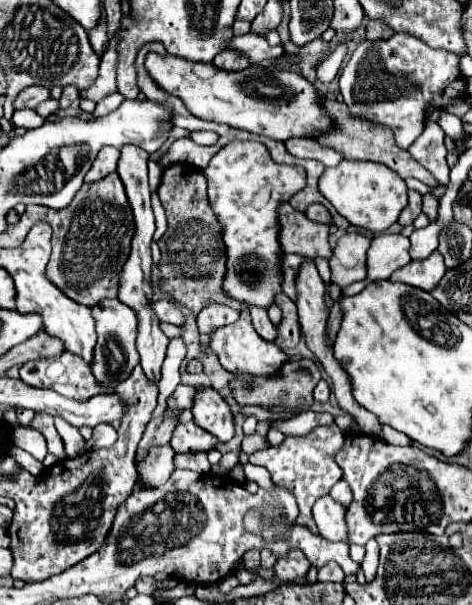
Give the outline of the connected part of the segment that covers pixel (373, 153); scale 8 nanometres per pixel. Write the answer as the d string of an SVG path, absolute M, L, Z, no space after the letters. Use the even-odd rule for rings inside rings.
M326 99L324 111L326 111L326 115L330 115L330 119L334 119L334 131L330 131L330 135L322 135L322 139L314 139L316 143L322 143L322 147L330 147L330 149L338 151L340 155L344 155L344 159L362 159L362 161L382 163L382 165L390 167L392 171L396 171L402 179L414 177L414 179L420 179L422 183L426 183L430 187L438 185L434 181L434 177L416 159L412 159L412 155L408 151L400 149L394 143L394 135L392 135L392 131L388 127L374 125L374 123L368 123L364 119L354 119L354 115L348 113L346 105L338 103L338 101Z

